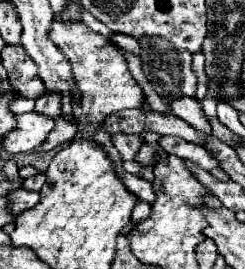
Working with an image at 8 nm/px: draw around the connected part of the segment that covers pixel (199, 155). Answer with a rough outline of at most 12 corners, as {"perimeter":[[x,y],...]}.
{"perimeter":[[159,137],[163,151],[193,161],[205,171],[221,163],[201,145]]}

